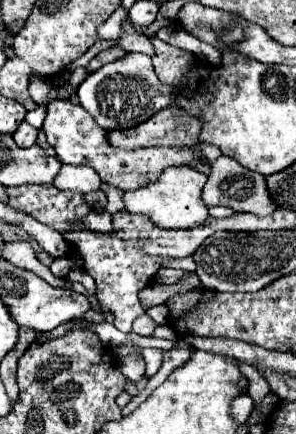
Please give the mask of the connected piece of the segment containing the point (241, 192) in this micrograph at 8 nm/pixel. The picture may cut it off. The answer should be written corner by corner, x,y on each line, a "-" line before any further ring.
219,157
217,163
211,163
211,175
209,175
205,189
203,189
203,201
207,207
227,205
233,211
239,211
239,213
249,211
249,213
255,213
261,217
271,215
277,209
277,205
273,203
273,199
267,191
265,177
241,167
235,159
229,159
229,157

